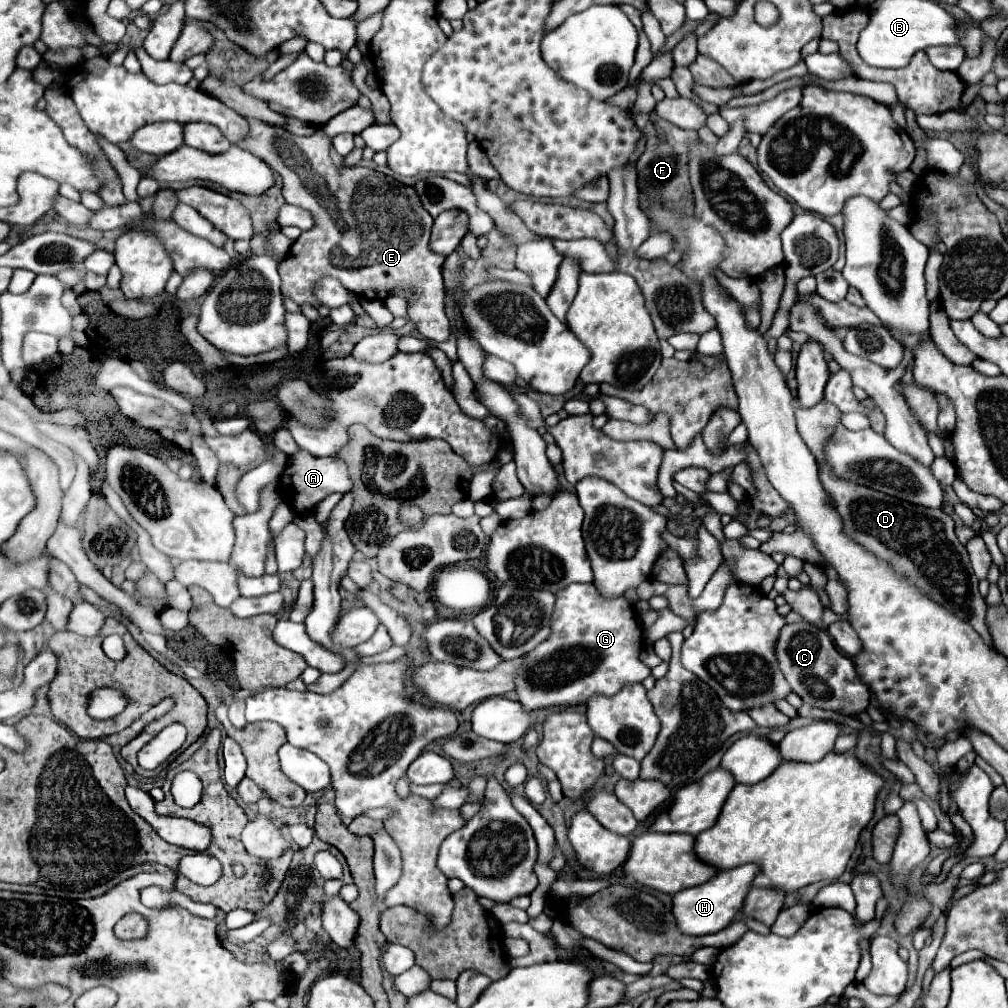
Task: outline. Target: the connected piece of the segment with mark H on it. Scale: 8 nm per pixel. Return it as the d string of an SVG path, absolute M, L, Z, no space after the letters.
M747 863L747 865L741 865L741 867L729 869L729 871L719 871L707 883L675 893L671 913L675 915L675 923L677 923L679 931L683 931L683 935L693 935L695 937L695 935L717 933L723 927L727 927L735 919L737 911L741 909L743 899L749 891L749 885L751 885L757 869L759 869L757 865Z

